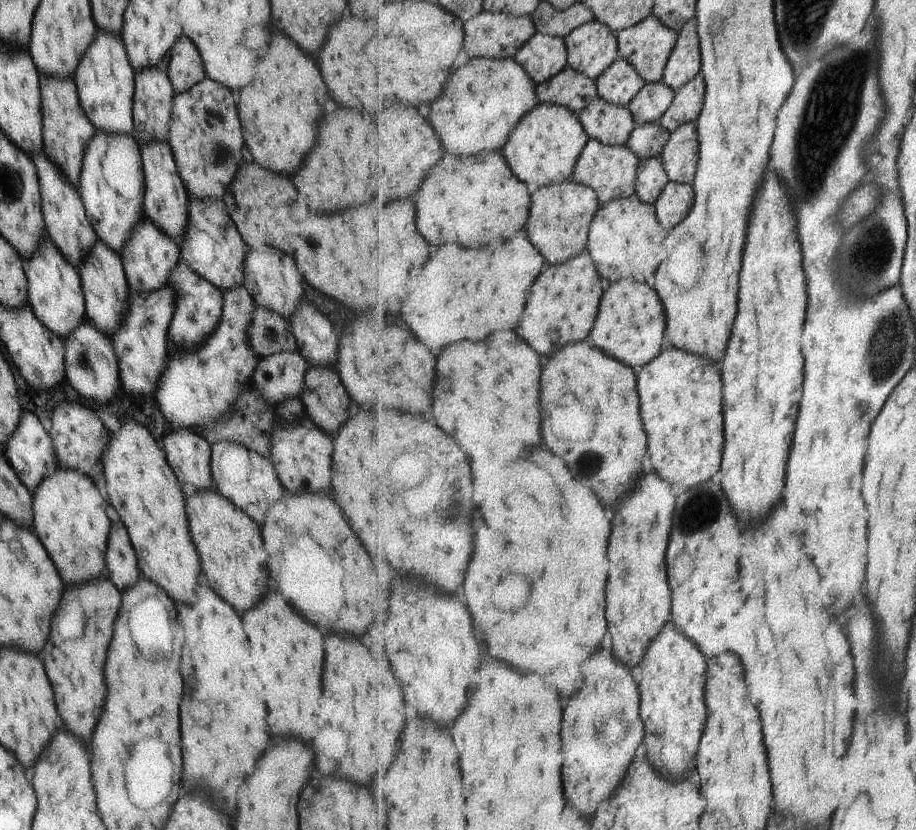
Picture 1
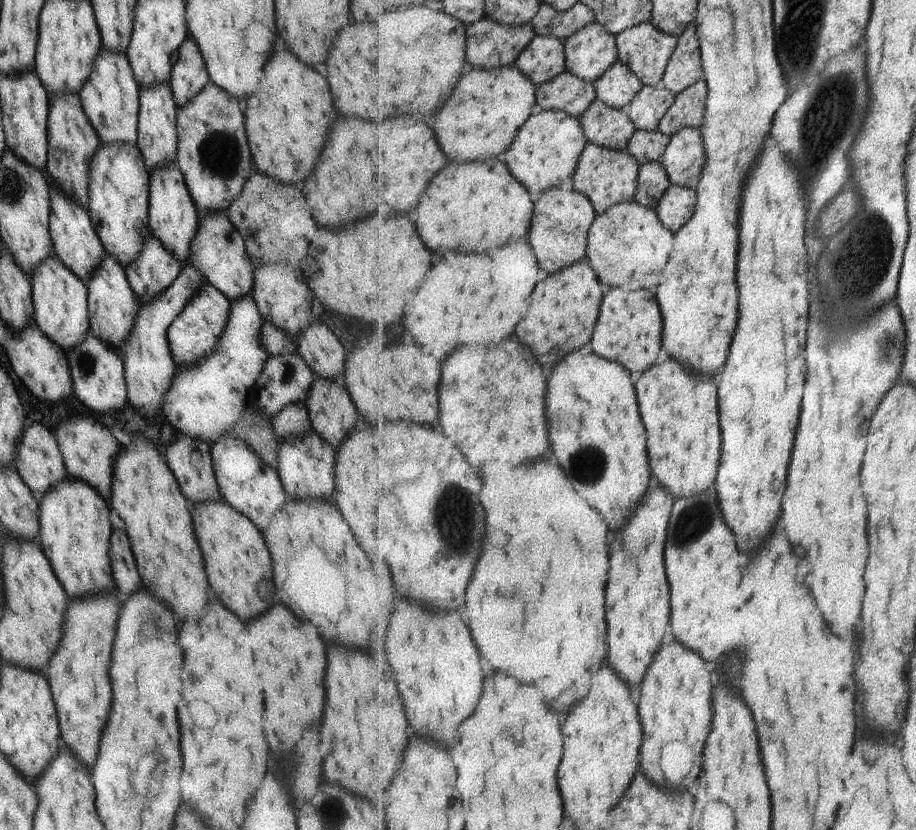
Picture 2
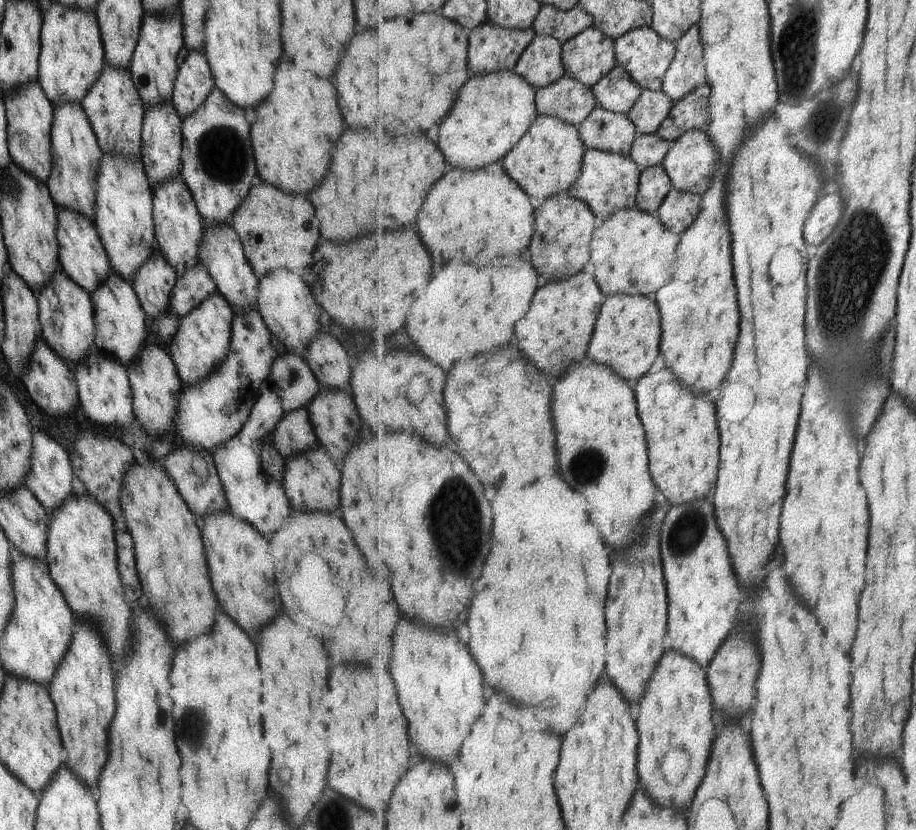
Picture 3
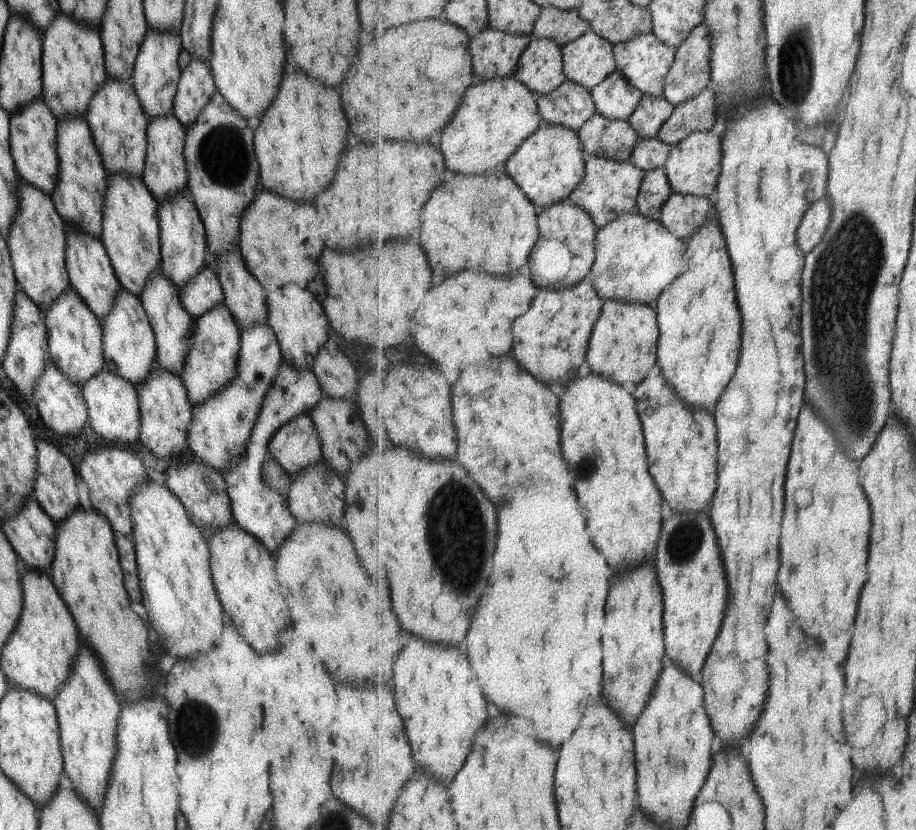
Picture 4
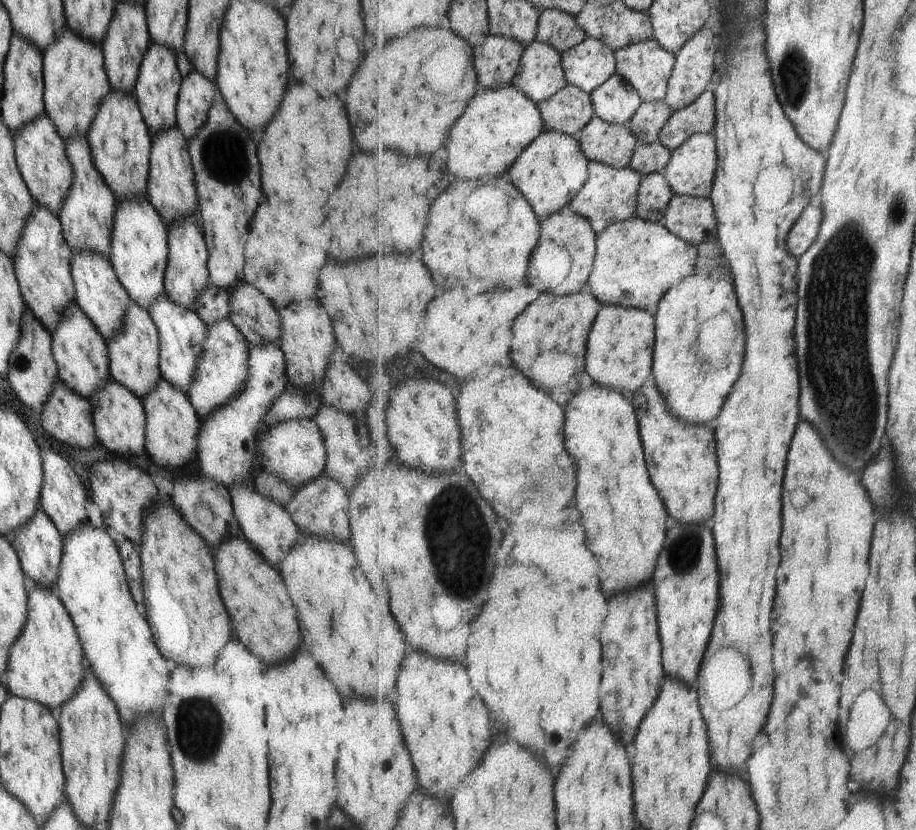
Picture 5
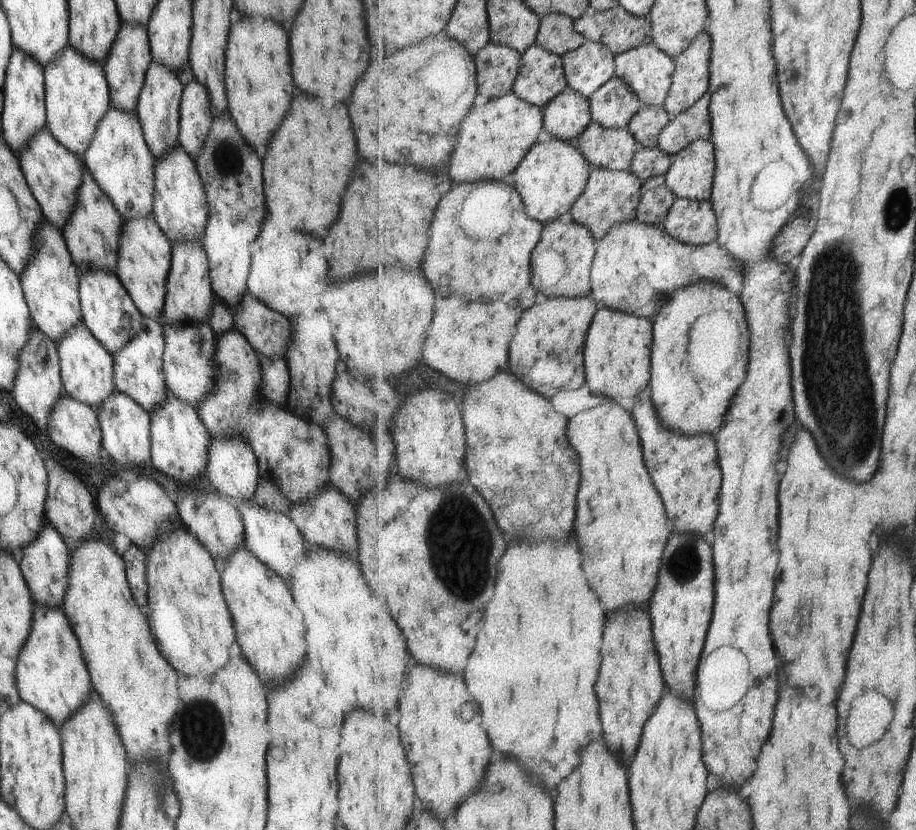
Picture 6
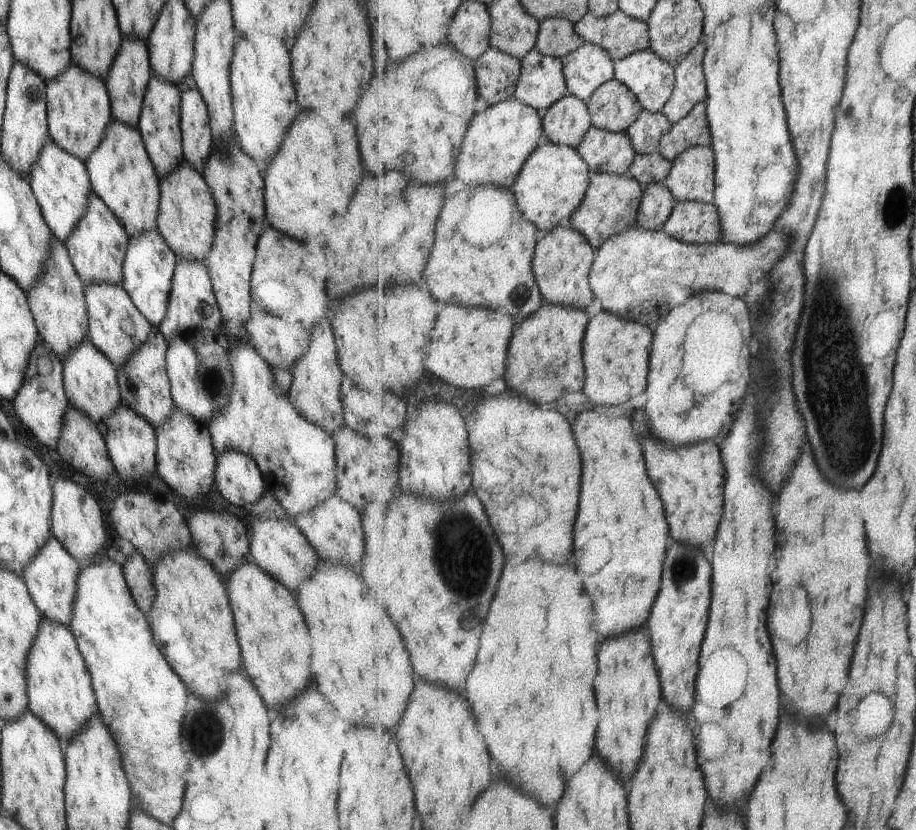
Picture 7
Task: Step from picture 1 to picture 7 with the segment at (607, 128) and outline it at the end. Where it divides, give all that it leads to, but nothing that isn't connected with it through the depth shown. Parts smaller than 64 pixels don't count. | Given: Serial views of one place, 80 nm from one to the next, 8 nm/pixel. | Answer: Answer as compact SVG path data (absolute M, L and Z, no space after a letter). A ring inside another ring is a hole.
M596 126L585 135L578 148L591 172L629 175L638 155L626 133L609 132Z

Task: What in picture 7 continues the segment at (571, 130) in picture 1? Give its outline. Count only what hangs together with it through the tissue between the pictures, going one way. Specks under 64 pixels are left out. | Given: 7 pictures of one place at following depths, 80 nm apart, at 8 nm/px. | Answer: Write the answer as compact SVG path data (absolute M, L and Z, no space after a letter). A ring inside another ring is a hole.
M544 142L528 158L520 172L521 180L513 186L523 218L535 224L546 235L557 226L567 224L576 214L588 194L591 170L577 149Z

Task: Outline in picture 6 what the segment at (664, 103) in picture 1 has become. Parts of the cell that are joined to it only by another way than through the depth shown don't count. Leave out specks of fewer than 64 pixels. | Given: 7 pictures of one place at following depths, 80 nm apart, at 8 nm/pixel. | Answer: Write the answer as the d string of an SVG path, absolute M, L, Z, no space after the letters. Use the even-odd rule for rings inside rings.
M644 105L634 116L629 130L633 132L635 138L642 144L643 148L654 149L659 146L660 134L672 119L673 115L669 114L664 106L654 107Z

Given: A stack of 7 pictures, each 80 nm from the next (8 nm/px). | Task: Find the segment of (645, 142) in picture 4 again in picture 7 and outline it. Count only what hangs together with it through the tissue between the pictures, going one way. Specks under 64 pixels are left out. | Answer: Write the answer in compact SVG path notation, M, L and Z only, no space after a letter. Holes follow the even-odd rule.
M660 152L652 155L638 154L630 168L629 175L643 186L661 183L672 171L673 163L661 156Z

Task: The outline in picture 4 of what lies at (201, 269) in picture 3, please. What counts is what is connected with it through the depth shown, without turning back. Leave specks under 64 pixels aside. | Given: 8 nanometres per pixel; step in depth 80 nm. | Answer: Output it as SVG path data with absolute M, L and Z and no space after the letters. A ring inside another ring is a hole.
M205 265L200 273L197 273L184 287L178 292L178 299L181 306L193 317L197 318L202 313L209 312L214 306L223 302L224 294L220 288L220 282L214 270Z

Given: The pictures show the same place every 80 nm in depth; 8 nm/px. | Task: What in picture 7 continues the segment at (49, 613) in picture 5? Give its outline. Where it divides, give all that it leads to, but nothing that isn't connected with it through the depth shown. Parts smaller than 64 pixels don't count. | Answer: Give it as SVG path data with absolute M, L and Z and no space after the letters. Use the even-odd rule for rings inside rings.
M40 616L35 638L24 662L27 708L67 744L84 730L88 720L98 712L89 671L67 626Z

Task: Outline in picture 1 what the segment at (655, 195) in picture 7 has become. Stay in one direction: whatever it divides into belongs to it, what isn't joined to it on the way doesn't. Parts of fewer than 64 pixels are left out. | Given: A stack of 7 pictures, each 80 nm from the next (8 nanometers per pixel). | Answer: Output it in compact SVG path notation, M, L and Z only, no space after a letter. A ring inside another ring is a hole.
M661 158L641 159L637 173L636 194L645 203L655 205L672 181Z

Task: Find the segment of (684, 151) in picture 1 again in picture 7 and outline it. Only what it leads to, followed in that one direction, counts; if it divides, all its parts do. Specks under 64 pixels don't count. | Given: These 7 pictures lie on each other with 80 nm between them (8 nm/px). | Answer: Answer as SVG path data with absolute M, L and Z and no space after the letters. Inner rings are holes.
M691 147L672 163L672 171L661 183L669 188L678 201L714 203L716 155L712 147Z

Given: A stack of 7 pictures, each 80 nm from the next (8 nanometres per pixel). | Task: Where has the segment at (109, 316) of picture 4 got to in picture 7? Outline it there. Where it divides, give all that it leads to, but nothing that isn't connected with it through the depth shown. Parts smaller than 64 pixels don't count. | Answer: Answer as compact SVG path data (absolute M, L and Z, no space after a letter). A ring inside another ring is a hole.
M150 326L148 339L140 344L123 367L116 370L116 379L121 402L137 413L149 426L154 429L164 423L174 409L170 395L170 384L165 370L164 354L168 342L158 331L158 327Z

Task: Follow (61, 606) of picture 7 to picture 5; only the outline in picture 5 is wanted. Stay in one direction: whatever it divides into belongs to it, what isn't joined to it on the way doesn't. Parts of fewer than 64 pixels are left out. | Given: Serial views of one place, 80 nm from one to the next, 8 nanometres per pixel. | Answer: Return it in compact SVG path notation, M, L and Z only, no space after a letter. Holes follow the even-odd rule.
M39 507L34 512L32 519L25 523L23 527L17 527L17 530L13 532L13 536L9 537L9 542L16 552L24 576L38 587L43 589L51 588L52 591L54 591L54 584L58 579L62 540L63 536L55 528L51 519Z

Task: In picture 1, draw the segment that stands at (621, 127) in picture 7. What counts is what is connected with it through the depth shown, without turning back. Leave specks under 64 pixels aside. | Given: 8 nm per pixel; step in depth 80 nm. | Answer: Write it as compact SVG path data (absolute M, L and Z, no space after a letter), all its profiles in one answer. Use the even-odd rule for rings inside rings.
M623 57L596 78L598 96L614 105L628 106L648 82Z

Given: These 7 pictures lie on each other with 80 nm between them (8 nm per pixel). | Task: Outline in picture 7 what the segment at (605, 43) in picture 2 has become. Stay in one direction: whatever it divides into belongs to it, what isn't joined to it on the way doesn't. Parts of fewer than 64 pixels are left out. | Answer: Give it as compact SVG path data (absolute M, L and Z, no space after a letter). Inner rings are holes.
M585 43L562 58L570 94L588 103L599 87L616 78L616 62L602 47Z

